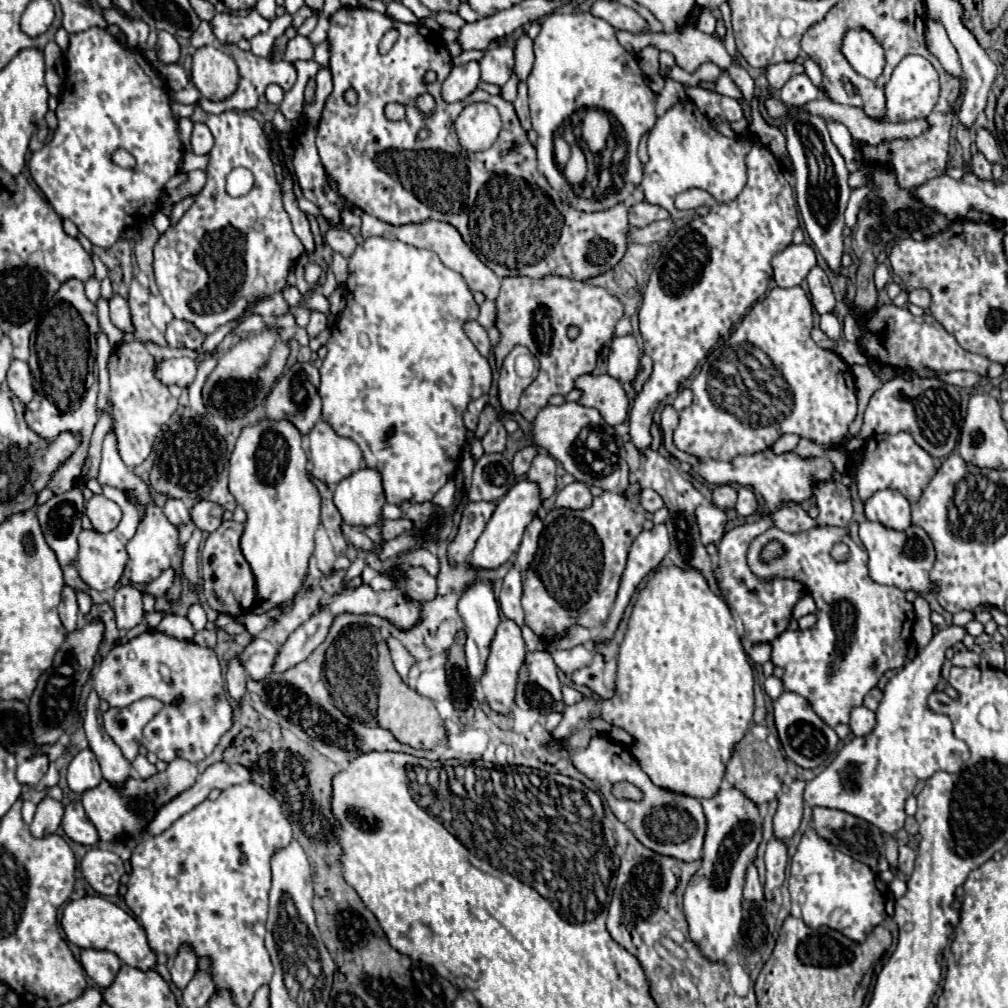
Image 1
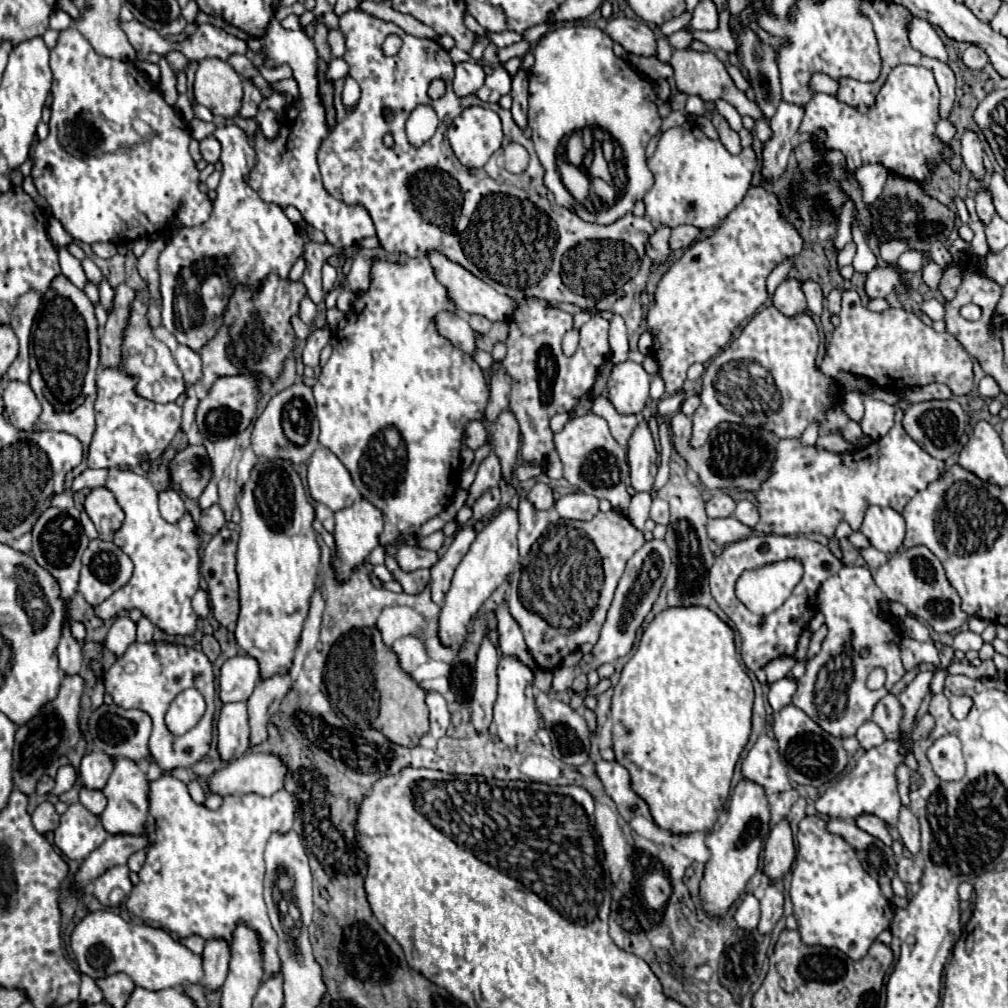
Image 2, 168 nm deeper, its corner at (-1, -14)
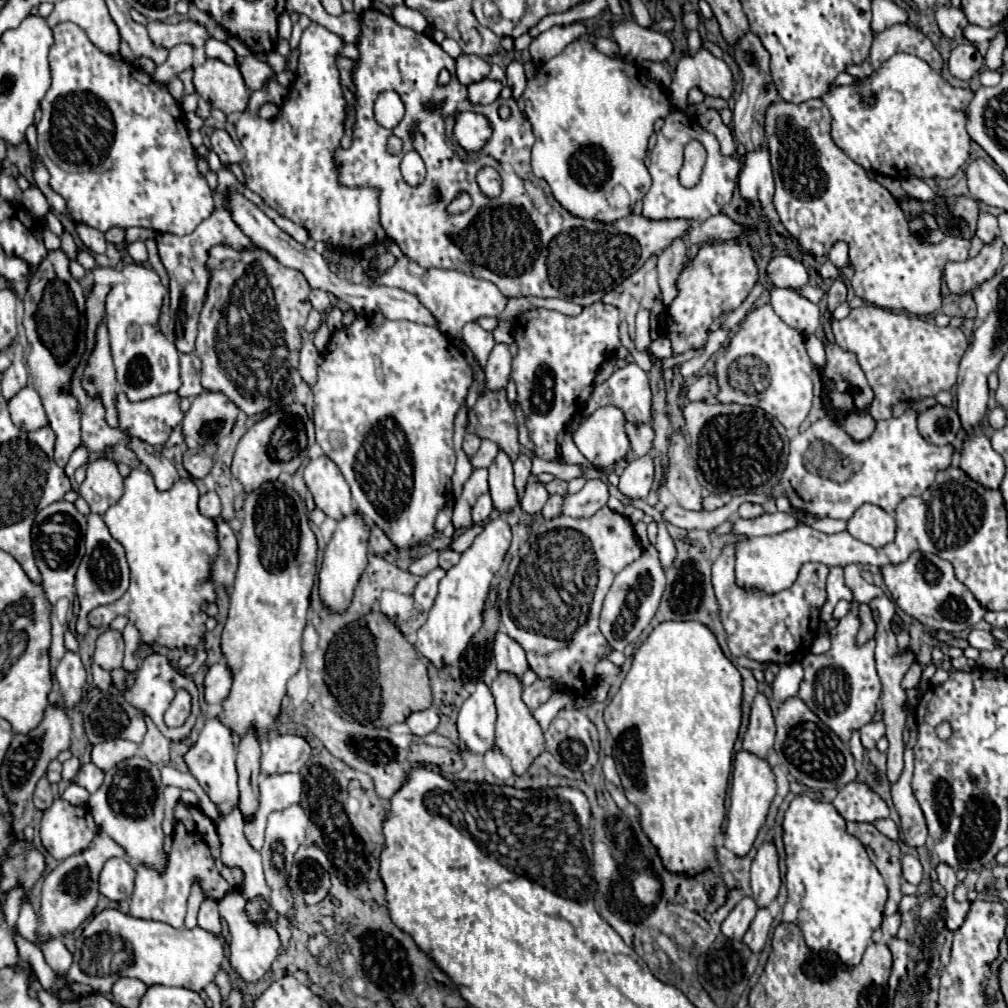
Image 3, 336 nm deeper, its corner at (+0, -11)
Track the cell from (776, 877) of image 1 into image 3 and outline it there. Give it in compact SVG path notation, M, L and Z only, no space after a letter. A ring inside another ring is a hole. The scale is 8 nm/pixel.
M760 908L758 914L756 914L756 918L752 920L748 932L744 934L742 942L748 944L748 948L752 948L752 952L760 954L762 948L764 948L764 944L766 944L766 940L768 940L770 924L772 924L772 916L770 916L770 912L768 912L766 908Z

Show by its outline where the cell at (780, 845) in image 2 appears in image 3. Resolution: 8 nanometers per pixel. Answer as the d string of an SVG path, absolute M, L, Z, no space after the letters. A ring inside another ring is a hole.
M772 842L762 844L758 854L752 860L750 870L750 888L752 898L758 908L766 908L780 890L780 870L778 870L778 852Z

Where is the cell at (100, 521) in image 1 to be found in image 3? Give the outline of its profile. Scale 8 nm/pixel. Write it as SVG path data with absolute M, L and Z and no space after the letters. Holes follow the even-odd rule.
M96 458L88 462L86 480L80 484L80 496L90 504L90 510L104 514L124 492L118 464L112 458Z

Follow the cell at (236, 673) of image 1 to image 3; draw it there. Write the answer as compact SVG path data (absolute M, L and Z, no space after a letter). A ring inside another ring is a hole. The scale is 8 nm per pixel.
M210 718L204 724L204 728L200 730L198 740L184 754L184 762L190 770L190 774L204 788L208 798L216 804L218 818L214 818L212 822L218 826L220 818L230 814L238 806L238 784L236 784L238 772L236 772L236 738L234 738L234 734L218 718Z

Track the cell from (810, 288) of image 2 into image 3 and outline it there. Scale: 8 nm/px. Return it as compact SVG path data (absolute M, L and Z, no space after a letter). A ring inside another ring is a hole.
M776 256L768 262L766 268L768 278L778 288L800 288L808 284L808 272L802 262L790 258L790 256Z

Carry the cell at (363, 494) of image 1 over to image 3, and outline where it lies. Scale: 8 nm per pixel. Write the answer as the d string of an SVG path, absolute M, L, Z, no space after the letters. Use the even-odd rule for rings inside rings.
M356 512L338 522L338 528L334 530L332 540L326 546L322 568L320 568L320 574L318 574L320 600L330 612L344 612L344 608L348 608L348 604L352 602L354 588L356 588L356 584L360 580L360 574L364 572L364 568L368 564L368 560L366 560L368 536L370 536L368 534L368 524Z

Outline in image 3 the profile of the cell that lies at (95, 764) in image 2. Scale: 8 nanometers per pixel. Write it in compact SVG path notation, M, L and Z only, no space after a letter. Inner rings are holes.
M108 740L94 746L92 762L106 772L114 768L118 762L132 758L136 752L138 752L138 744L132 744L130 740Z

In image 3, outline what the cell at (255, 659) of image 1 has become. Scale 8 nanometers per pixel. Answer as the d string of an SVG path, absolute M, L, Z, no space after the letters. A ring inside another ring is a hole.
M224 662L210 666L204 678L204 700L208 702L208 706L220 706L230 692L230 684L232 684L232 674Z

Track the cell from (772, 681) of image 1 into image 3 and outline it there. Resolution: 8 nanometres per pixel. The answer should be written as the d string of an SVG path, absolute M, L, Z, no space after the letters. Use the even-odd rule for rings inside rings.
M800 662L782 664L776 680L772 682L772 692L776 702L784 702L798 694L798 686L802 682L802 666Z

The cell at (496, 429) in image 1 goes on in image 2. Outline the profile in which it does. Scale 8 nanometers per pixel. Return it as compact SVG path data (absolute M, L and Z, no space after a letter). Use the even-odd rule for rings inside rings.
M491 449L491 453L489 453L489 455L483 459L483 463L479 465L477 477L475 477L473 485L469 487L467 505L473 505L473 501L475 501L483 491L487 491L489 487L499 485L499 481L501 481L501 463L499 463L499 459L497 459L495 449Z

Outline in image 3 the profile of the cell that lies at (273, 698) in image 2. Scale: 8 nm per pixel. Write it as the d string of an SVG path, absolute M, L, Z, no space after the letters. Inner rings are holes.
M248 732L238 746L238 788L240 788L240 812L246 820L252 818L252 812L258 808L258 774L260 774L260 742Z

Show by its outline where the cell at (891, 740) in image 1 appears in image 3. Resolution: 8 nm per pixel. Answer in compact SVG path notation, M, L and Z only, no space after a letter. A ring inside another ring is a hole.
M976 628L970 632L968 642L970 642L970 646L974 646L978 650L994 650L998 646L998 640L992 636L992 632L976 630Z

